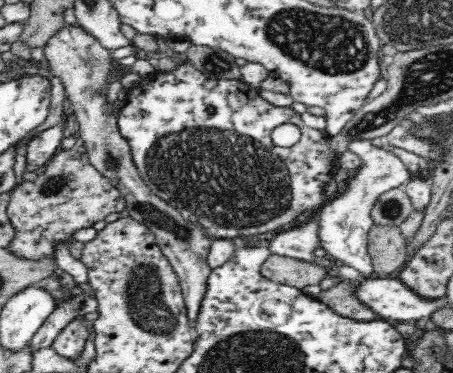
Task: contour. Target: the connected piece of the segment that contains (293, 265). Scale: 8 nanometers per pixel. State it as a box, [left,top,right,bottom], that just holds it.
[261,254,330,289]

